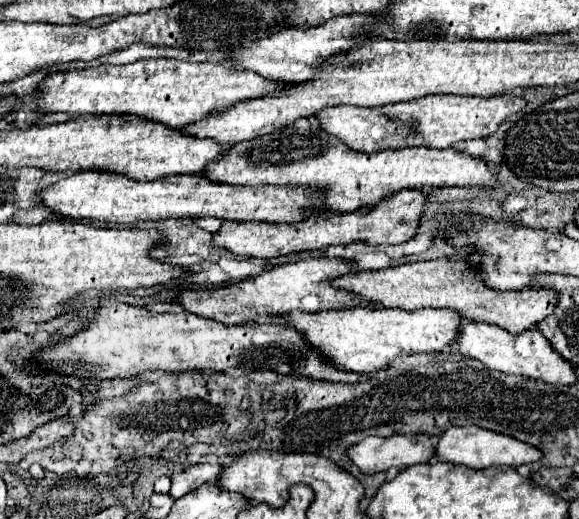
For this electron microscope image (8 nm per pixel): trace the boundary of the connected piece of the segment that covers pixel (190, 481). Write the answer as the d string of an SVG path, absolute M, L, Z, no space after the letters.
M198 463L198 465L192 465L180 473L174 473L172 475L172 489L170 489L170 495L174 499L194 491L196 487L200 487L202 483L208 483L208 481L214 481L220 473L224 471L224 465L210 465L210 463Z

